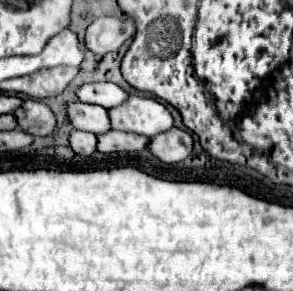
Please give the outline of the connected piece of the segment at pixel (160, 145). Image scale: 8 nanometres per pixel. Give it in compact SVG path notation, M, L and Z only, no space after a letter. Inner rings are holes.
M172 127L172 131L154 135L148 143L148 151L162 163L180 163L192 153L192 137L188 131Z

